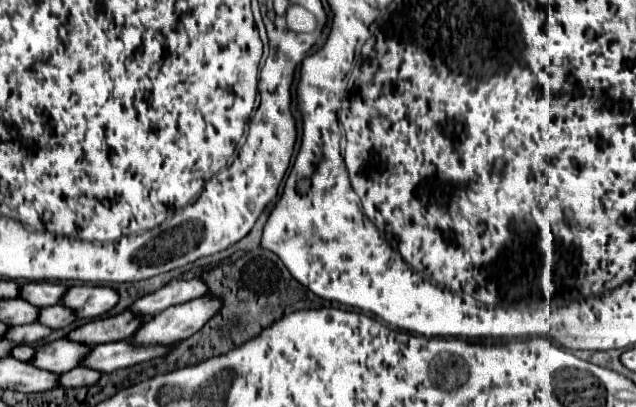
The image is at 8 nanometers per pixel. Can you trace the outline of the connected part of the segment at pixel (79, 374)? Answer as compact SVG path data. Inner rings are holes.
M78 366L66 374L60 376L60 386L62 388L78 388L78 386L92 386L100 380L102 372L94 370L94 368L84 368L84 366Z

